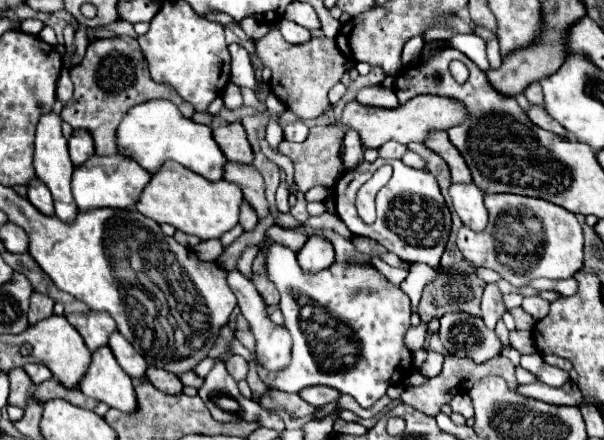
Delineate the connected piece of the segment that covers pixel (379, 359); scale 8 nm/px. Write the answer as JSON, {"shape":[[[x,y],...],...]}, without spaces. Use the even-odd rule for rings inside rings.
{"shape":[[[272,244],[268,252],[268,278],[276,284],[280,292],[280,310],[284,314],[284,326],[292,334],[292,362],[286,370],[278,374],[270,374],[264,368],[258,366],[258,374],[264,382],[268,382],[272,388],[284,390],[284,392],[300,392],[308,386],[330,386],[340,390],[342,394],[350,394],[362,408],[374,406],[386,390],[400,382],[406,374],[412,374],[412,352],[404,344],[404,336],[410,328],[410,298],[406,292],[402,292],[396,284],[392,284],[386,276],[382,276],[372,264],[352,264],[352,262],[334,262],[324,272],[318,272],[314,276],[306,276],[300,272],[297,253],[282,244]],[[286,272],[296,272],[296,292],[286,292]],[[406,352],[406,368],[398,368],[402,362],[402,356]]]}

